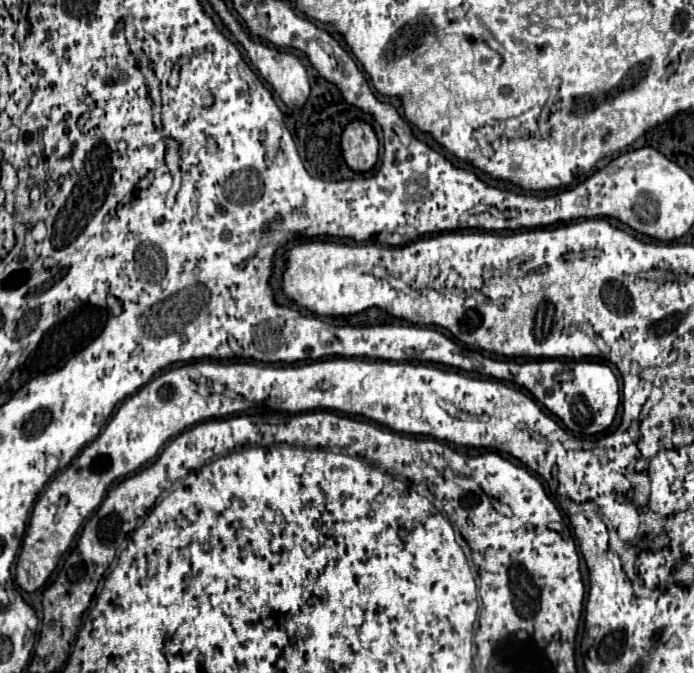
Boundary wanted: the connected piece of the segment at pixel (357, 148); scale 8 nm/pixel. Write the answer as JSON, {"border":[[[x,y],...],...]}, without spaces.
{"border":[[[353,120],[341,134],[341,152],[353,172],[369,172],[377,162],[377,136],[369,122]]]}

